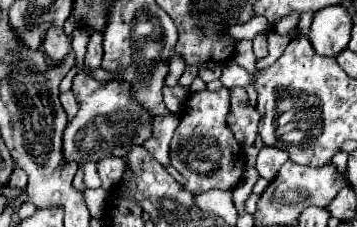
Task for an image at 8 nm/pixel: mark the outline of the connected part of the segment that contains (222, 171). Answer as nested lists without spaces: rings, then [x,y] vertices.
[[[221,87],[219,91],[201,91],[191,93],[185,105],[179,127],[175,129],[171,141],[171,167],[177,169],[185,179],[185,189],[193,195],[201,195],[211,189],[233,189],[243,175],[245,155],[231,129],[227,127],[229,113],[229,89]]]

